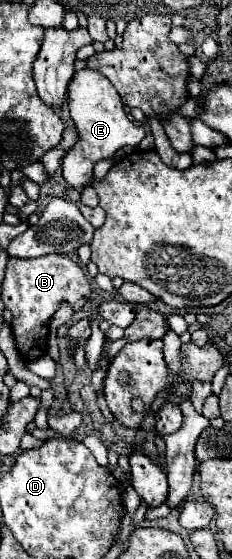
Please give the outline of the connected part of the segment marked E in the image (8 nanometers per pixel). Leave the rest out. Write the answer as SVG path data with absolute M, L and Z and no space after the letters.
M91 69L77 71L69 83L67 97L69 97L71 119L79 133L79 141L63 157L63 177L69 187L81 189L87 183L91 183L93 167L97 161L111 159L115 151L119 151L125 145L139 145L139 141L145 137L145 131L137 129L129 121L129 117L123 111L123 101L117 89L99 71L91 71Z

